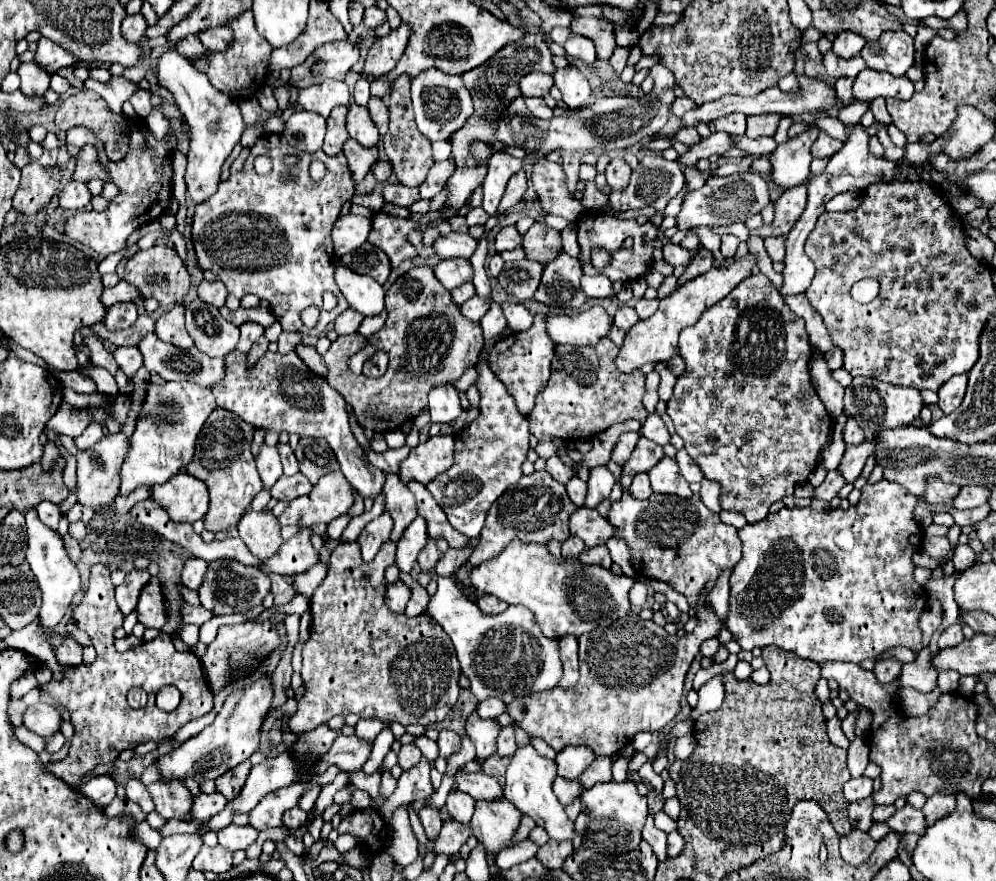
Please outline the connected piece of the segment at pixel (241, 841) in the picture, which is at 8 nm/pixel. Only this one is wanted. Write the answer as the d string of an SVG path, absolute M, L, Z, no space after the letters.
M228 825L228 829L222 829L218 833L218 843L222 847L226 847L228 851L238 851L238 849L246 849L248 845L252 845L258 837L258 831L254 827L240 827L240 825Z

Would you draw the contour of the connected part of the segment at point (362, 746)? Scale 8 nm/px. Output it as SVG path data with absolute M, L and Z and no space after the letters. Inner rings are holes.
M338 735L332 749L324 757L320 757L320 769L316 769L316 773L318 775L324 773L330 765L338 765L342 771L356 771L366 763L370 751L372 751L372 741L360 739L356 735L352 737Z

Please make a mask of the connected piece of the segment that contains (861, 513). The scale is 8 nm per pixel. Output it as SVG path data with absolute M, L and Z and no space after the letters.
M880 481L876 485L866 483L862 487L862 497L856 507L850 507L846 511L822 511L816 513L812 509L800 509L800 507L784 507L778 513L772 513L764 521L756 525L746 525L738 531L742 539L742 559L736 563L736 569L730 577L730 609L726 619L726 629L732 633L732 639L744 649L752 651L754 647L766 647L776 645L784 651L792 651L802 659L810 659L816 663L824 661L848 661L848 663L862 663L864 659L876 659L882 653L894 649L894 647L910 647L914 651L922 649L922 631L918 627L918 617L924 611L926 605L926 591L914 581L914 563L912 555L922 549L922 531L914 521L914 507L918 501L902 487L890 481Z

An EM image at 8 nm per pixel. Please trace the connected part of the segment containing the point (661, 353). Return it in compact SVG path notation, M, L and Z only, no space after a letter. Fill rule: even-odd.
M700 226L686 231L677 232L672 238L671 242L679 244L683 240L687 233L696 233L698 235L699 242L704 248L713 253L717 263L722 263L722 267L718 269L710 269L708 273L688 281L686 285L678 287L668 299L662 299L660 301L660 307L658 311L650 317L650 319L644 319L644 321L638 321L630 331L626 331L626 337L624 337L624 343L616 355L616 367L622 371L622 373L632 373L634 369L640 369L642 365L646 363L656 363L656 361L670 361L672 357L678 355L678 335L684 327L688 325L694 325L700 315L714 303L722 301L742 279L750 277L754 271L756 271L756 261L754 257L748 253L744 259L738 259L734 261L734 257L722 257L720 255L719 245L720 237L714 234L709 227Z

